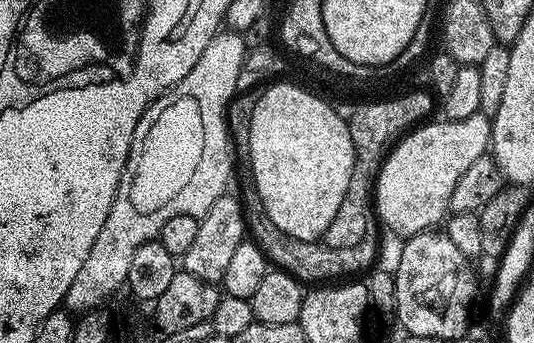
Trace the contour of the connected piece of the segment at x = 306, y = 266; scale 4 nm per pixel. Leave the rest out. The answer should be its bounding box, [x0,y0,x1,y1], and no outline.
[227,93,433,283]

